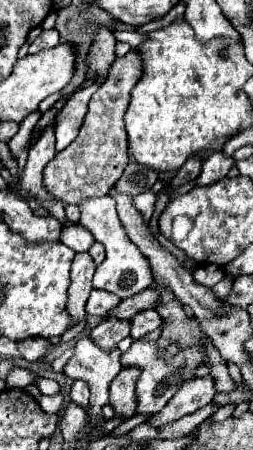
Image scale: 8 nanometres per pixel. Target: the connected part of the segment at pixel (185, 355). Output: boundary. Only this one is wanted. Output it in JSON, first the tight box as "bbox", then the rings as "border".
{"bbox":[122,339,202,413],"border":[[[138,339],[122,355],[122,365],[140,369],[140,379],[136,383],[138,413],[158,413],[174,397],[174,391],[178,391],[178,387],[182,387],[186,379],[196,377],[194,371],[202,367],[202,347],[186,347],[186,349],[166,347],[166,355],[158,359],[158,343],[148,339]]]}

